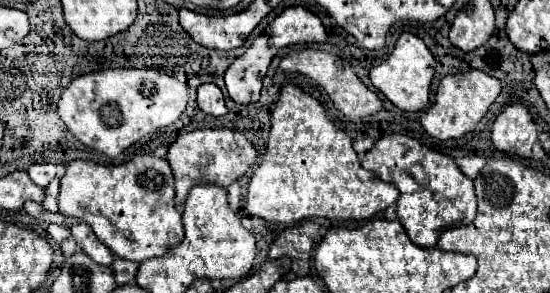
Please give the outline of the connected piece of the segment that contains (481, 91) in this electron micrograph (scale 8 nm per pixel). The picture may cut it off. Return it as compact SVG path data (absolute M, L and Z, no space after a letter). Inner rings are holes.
M470 70L470 72L458 72L458 74L446 74L438 90L434 94L434 102L430 108L424 112L420 118L422 128L438 140L448 140L448 138L460 138L466 132L472 132L474 126L482 120L490 104L496 100L500 94L500 82L498 78L482 72L482 70Z

